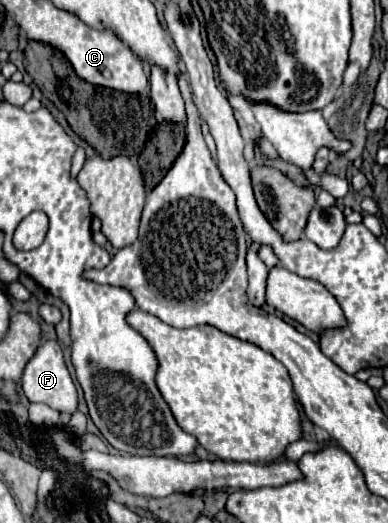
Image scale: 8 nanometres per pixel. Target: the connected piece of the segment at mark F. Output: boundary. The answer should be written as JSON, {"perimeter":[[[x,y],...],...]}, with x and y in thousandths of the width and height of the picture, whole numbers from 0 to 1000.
{"perimeter":[[[113,650],[98,669],[88,673],[88,681],[77,685],[77,692],[62,704],[57,715],[57,746],[67,753],[67,761],[77,769],[108,769],[124,772],[129,780],[149,784],[149,788],[180,788],[191,792],[201,784],[201,753],[196,753],[196,738],[186,730],[186,719],[165,696],[165,681],[160,681],[160,665],[144,650]]]}

